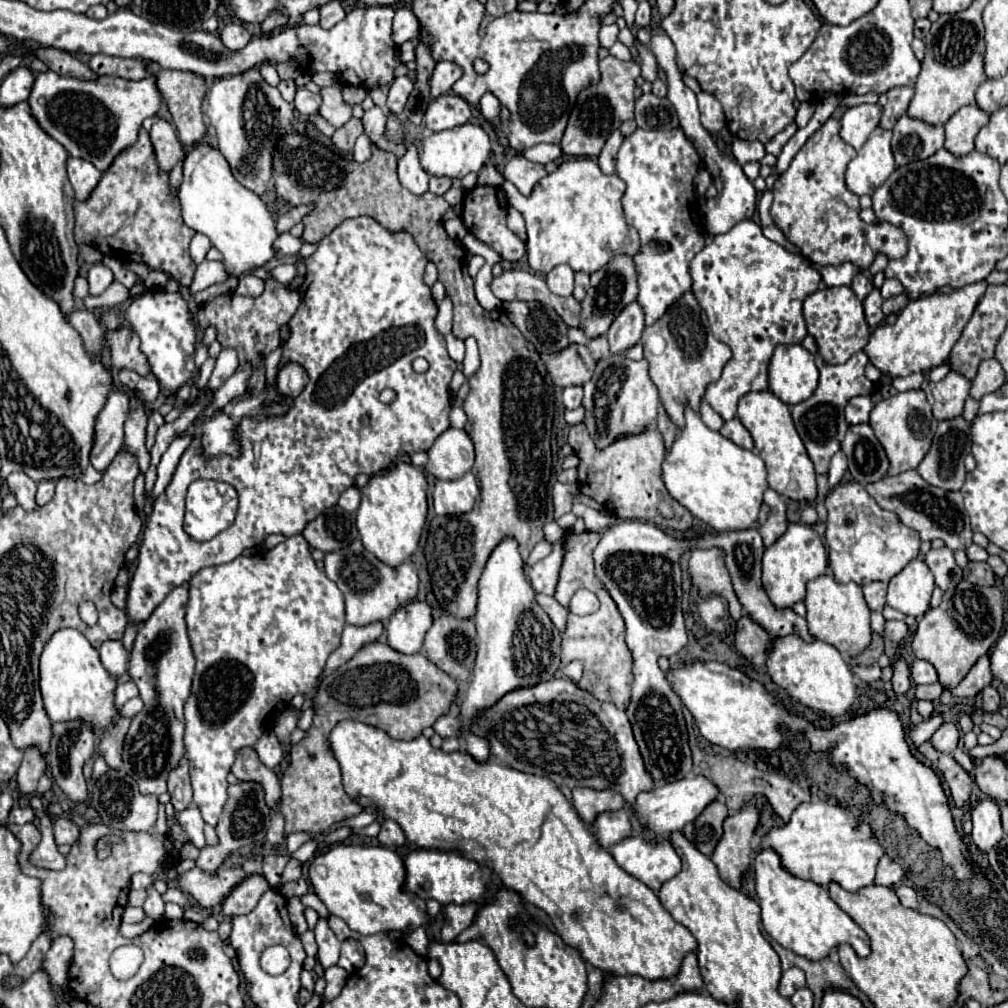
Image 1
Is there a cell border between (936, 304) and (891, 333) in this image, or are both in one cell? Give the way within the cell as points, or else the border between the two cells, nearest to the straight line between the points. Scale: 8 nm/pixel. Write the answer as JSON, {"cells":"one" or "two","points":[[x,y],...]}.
{"cells":"one","points":[[889,350]]}

